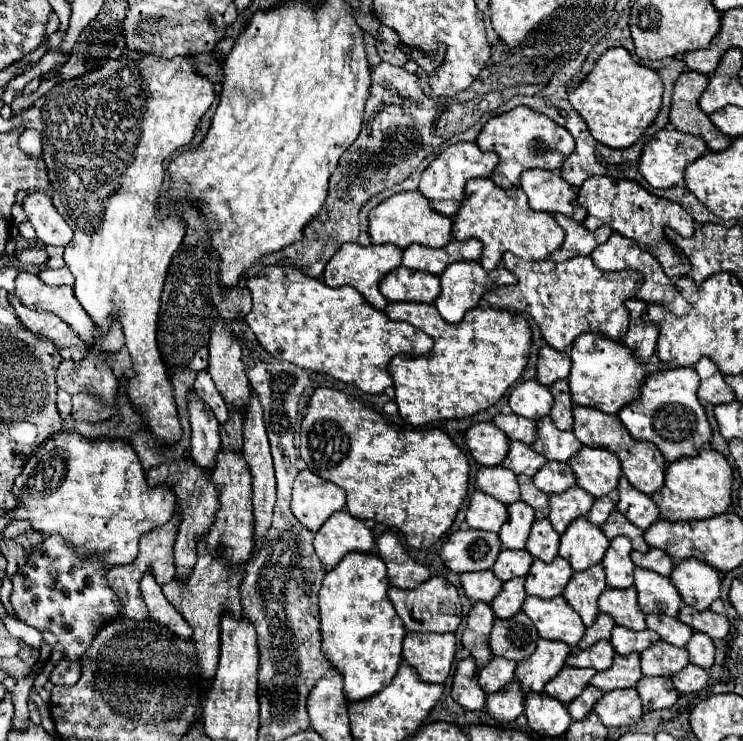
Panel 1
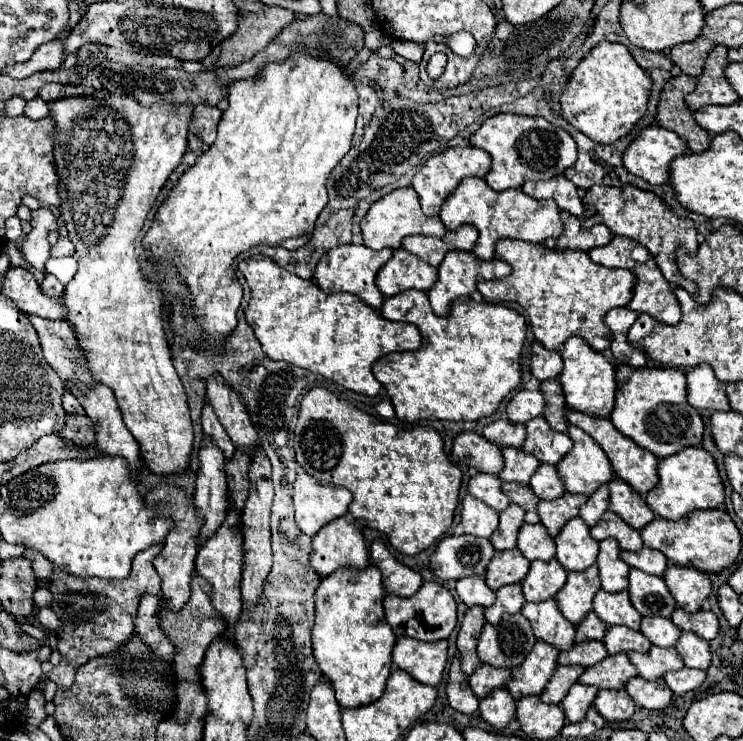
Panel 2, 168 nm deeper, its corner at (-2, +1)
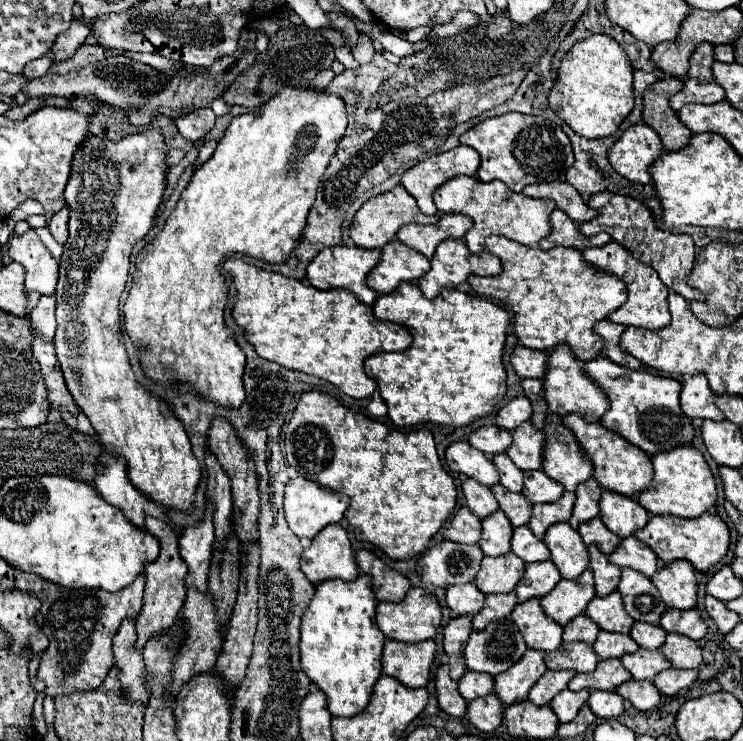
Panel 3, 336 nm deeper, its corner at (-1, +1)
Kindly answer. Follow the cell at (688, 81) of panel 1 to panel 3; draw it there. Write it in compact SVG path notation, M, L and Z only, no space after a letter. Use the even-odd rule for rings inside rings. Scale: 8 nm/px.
M663 78L651 84L643 94L643 122L651 126L663 144L663 150L681 150L691 132L679 122L677 114L669 106L669 98L683 88L679 78Z

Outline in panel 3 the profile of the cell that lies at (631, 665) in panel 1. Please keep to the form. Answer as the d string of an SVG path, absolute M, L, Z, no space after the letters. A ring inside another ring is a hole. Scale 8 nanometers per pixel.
M619 658L599 660L597 668L589 674L575 674L569 682L569 690L615 690L619 684L631 680L631 674L623 668Z

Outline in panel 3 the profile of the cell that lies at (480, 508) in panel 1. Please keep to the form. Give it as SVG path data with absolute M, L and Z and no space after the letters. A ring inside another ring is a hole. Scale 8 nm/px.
M461 506L459 512L449 520L443 536L445 540L459 544L477 544L481 536L481 520L467 506Z

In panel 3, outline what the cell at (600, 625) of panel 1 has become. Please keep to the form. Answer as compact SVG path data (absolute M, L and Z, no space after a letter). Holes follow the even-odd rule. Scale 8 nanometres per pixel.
M585 614L573 618L565 628L563 628L563 642L587 642L587 644L593 644L595 638L597 638L597 632L599 632L599 626L587 618Z

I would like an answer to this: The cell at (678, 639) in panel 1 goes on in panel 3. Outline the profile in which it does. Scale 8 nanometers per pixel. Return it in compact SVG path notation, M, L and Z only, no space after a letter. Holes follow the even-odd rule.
M635 622L629 634L641 648L649 648L649 650L657 650L667 636L663 628L659 628L657 624L647 624L647 622Z

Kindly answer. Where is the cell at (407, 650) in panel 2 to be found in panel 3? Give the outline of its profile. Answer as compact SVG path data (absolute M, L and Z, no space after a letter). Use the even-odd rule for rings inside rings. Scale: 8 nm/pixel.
M385 640L383 646L383 672L409 688L421 688L427 684L431 664L435 658L435 642L395 642Z

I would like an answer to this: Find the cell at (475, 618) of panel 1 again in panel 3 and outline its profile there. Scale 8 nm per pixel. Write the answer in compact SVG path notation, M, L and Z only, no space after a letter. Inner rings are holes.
M457 616L449 620L443 628L443 650L449 656L449 676L453 680L459 680L463 676L465 662L463 662L463 646L467 644L467 638L471 634L471 618L469 616Z

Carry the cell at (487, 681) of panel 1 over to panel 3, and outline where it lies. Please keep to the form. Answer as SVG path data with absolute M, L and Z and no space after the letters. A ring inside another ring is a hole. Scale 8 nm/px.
M467 670L463 674L463 678L459 680L459 694L471 702L479 696L487 696L493 690L493 678L487 674L479 674L479 672L471 672Z

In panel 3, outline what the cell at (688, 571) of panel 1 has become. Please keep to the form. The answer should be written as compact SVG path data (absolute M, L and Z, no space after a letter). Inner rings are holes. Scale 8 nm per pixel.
M675 560L651 578L655 588L659 590L667 608L691 610L697 604L697 580L695 568L687 560Z

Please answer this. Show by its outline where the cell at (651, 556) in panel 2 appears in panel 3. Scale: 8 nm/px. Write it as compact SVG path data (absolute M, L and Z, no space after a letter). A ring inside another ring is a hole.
M635 536L623 538L619 542L619 548L615 548L615 552L609 556L609 562L619 568L633 568L637 572L643 572L649 578L657 572L655 552Z

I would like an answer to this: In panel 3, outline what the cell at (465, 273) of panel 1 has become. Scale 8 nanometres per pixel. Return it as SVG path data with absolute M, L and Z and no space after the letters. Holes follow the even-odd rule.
M445 240L435 248L435 256L431 258L431 268L425 272L417 284L423 296L435 298L441 288L457 288L467 280L469 274L469 250L463 240Z

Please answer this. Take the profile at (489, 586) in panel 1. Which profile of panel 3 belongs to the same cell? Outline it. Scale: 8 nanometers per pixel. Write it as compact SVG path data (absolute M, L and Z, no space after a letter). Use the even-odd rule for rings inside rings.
M475 584L449 586L445 592L445 602L457 616L475 616L483 608L485 594L477 590Z

